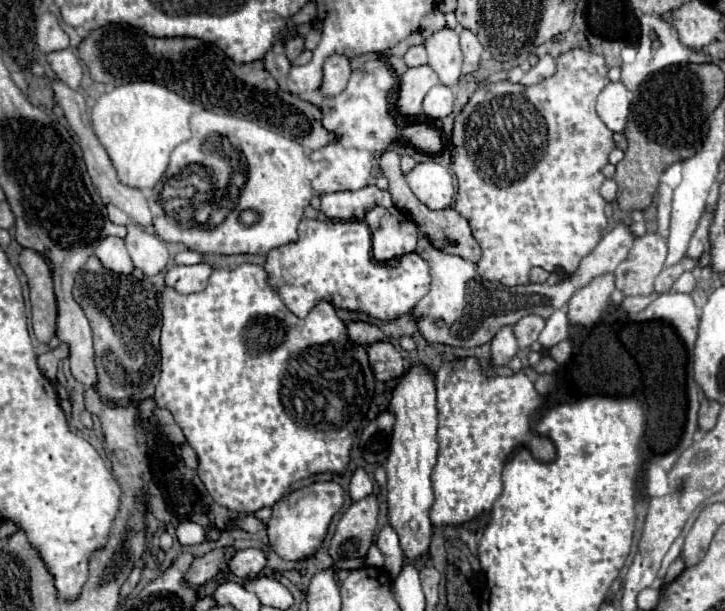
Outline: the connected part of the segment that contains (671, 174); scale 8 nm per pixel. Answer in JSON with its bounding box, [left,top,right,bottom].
[659,161,683,194]

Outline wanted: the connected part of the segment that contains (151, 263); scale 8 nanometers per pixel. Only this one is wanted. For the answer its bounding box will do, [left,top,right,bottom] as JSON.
[125,224,171,276]

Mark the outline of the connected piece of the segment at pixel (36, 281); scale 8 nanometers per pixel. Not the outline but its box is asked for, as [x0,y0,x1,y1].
[19,250,57,344]

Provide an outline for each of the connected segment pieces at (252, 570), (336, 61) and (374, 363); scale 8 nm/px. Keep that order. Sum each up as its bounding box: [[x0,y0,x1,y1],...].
[[229,548,267,578],[321,54,351,96],[367,342,405,382]]

